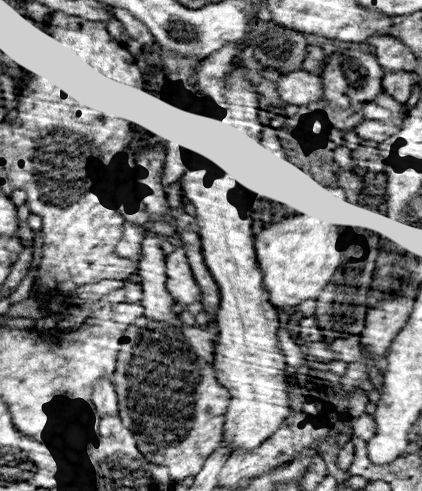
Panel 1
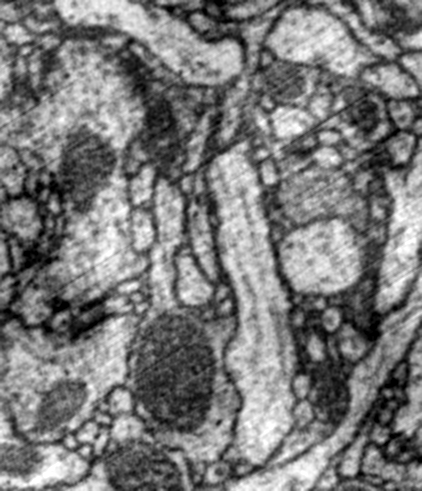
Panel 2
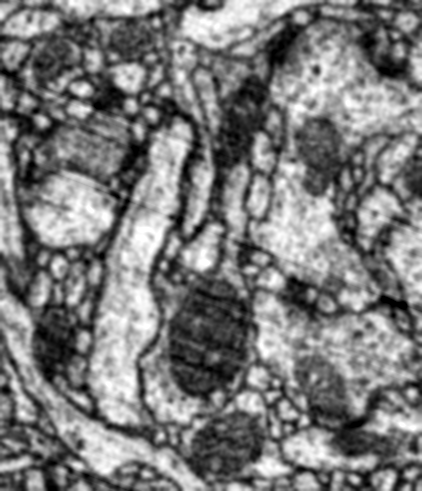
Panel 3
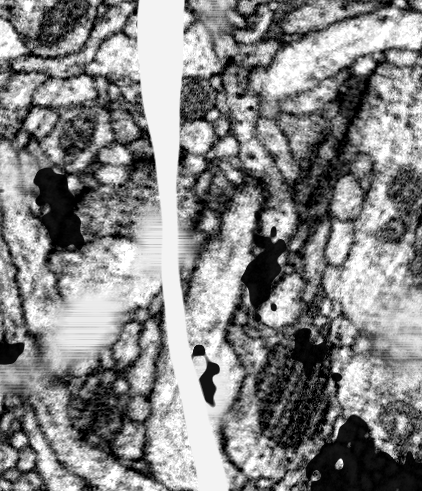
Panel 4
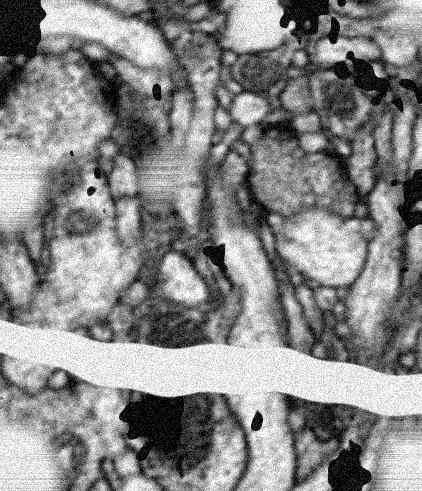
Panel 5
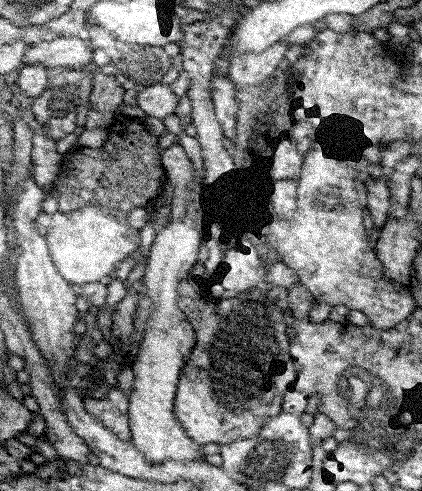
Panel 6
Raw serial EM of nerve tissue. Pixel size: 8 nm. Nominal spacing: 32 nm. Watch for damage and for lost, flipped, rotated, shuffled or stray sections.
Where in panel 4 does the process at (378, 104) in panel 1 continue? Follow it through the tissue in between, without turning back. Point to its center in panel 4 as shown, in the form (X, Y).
(29, 167)

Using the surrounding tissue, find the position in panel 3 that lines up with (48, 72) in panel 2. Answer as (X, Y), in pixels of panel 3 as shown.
(369, 55)

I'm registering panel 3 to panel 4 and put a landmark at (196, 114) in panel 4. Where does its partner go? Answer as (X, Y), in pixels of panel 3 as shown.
(133, 55)

